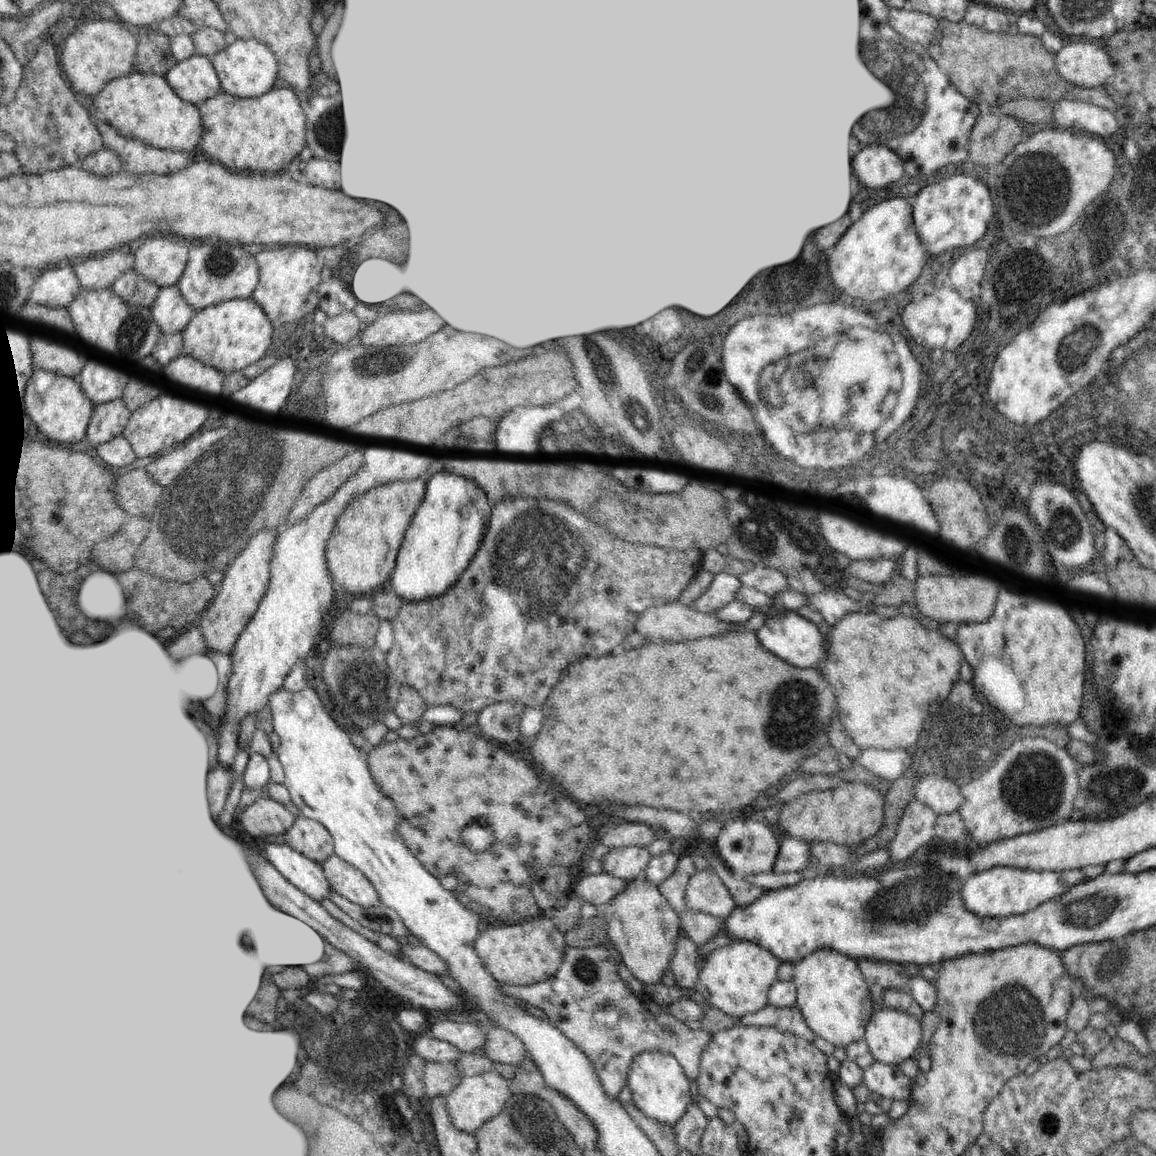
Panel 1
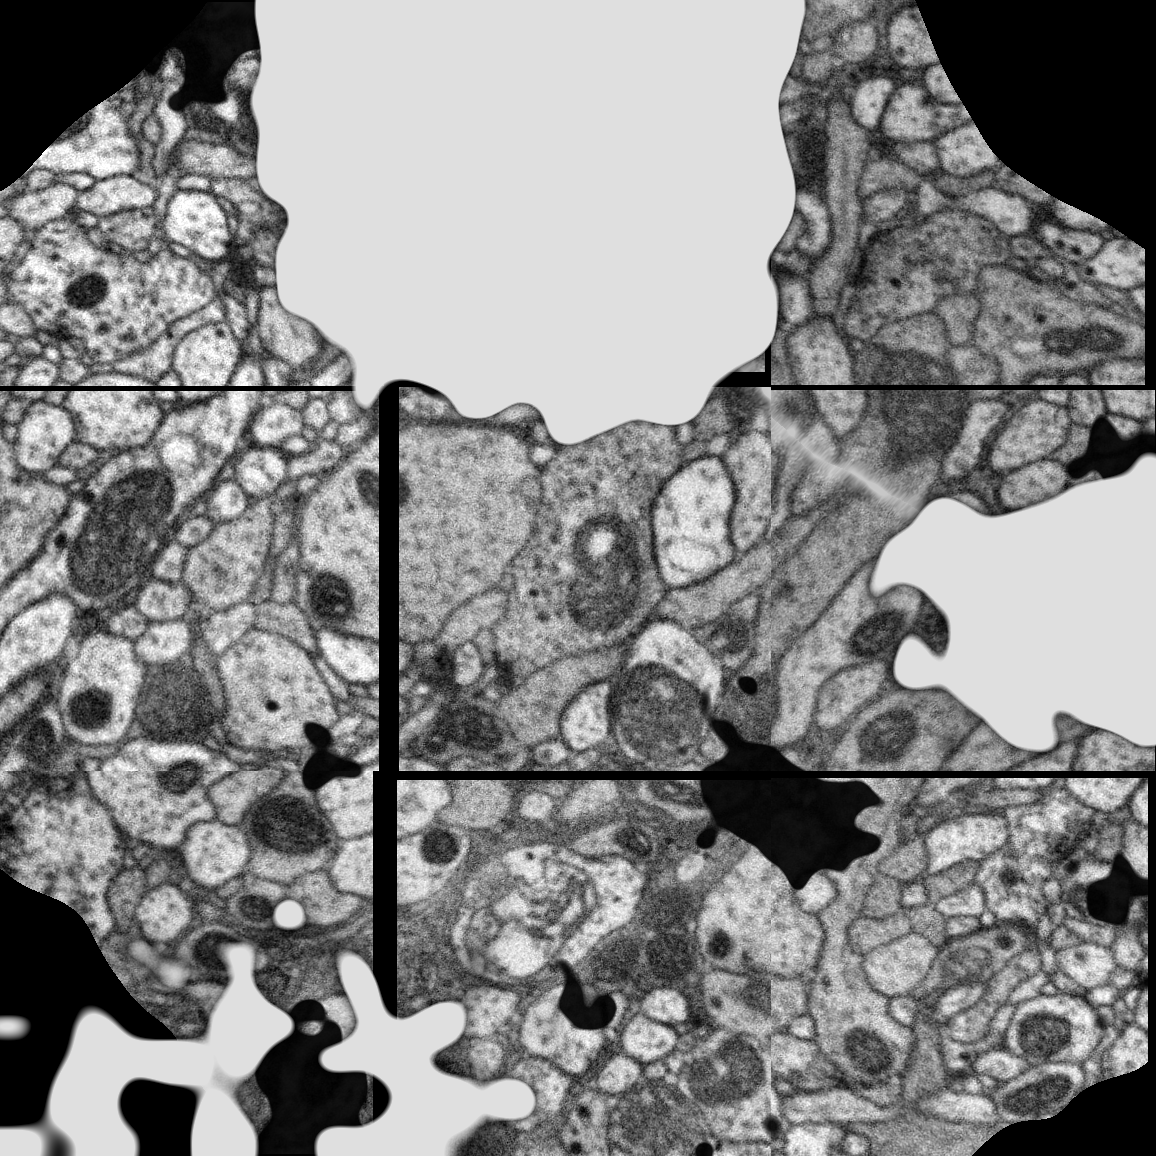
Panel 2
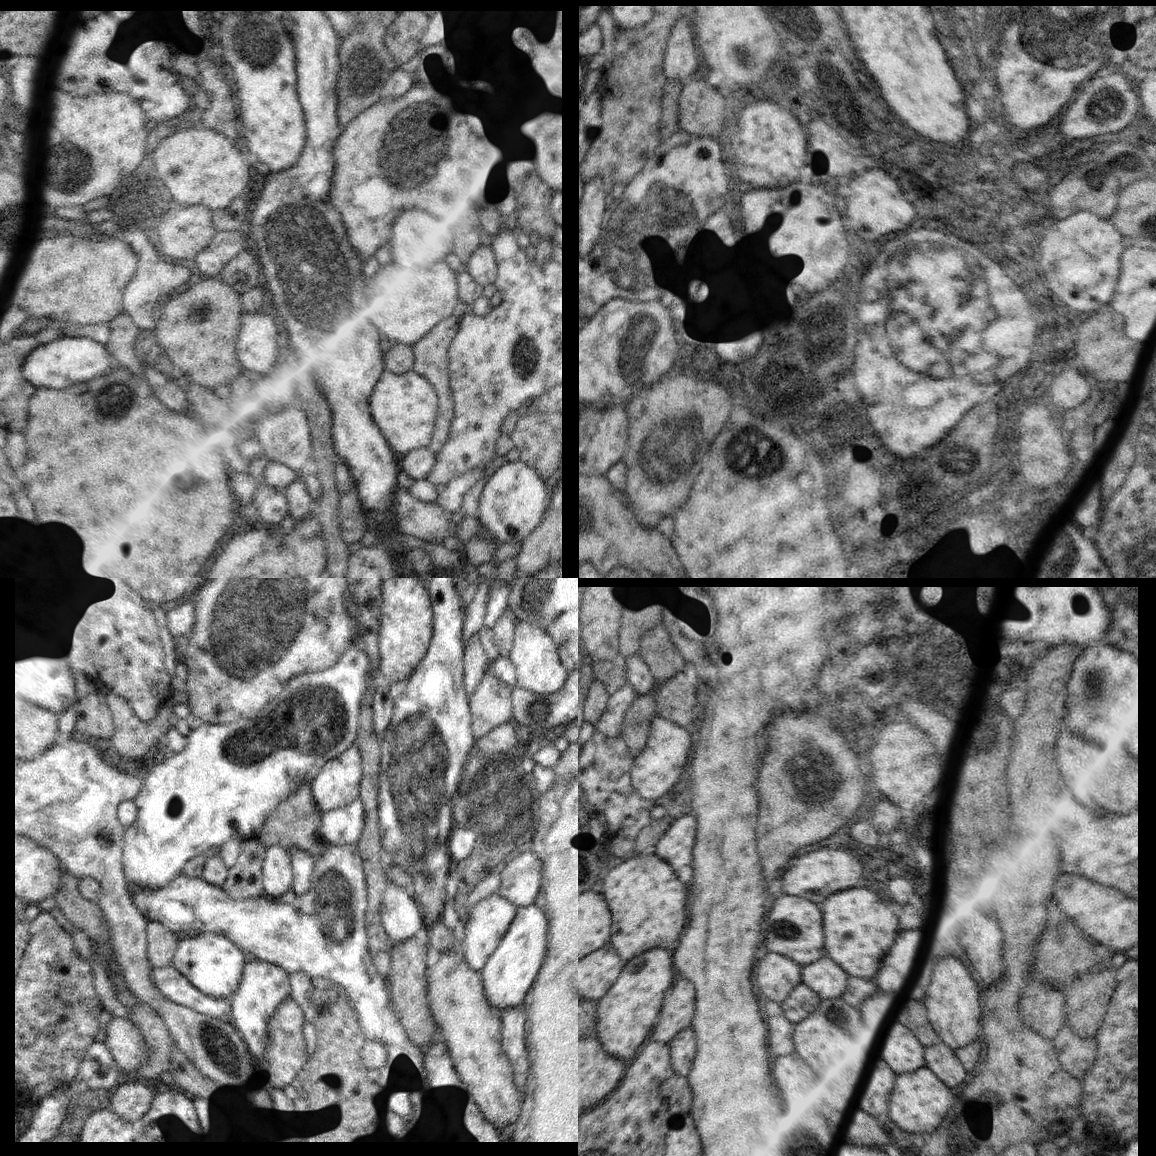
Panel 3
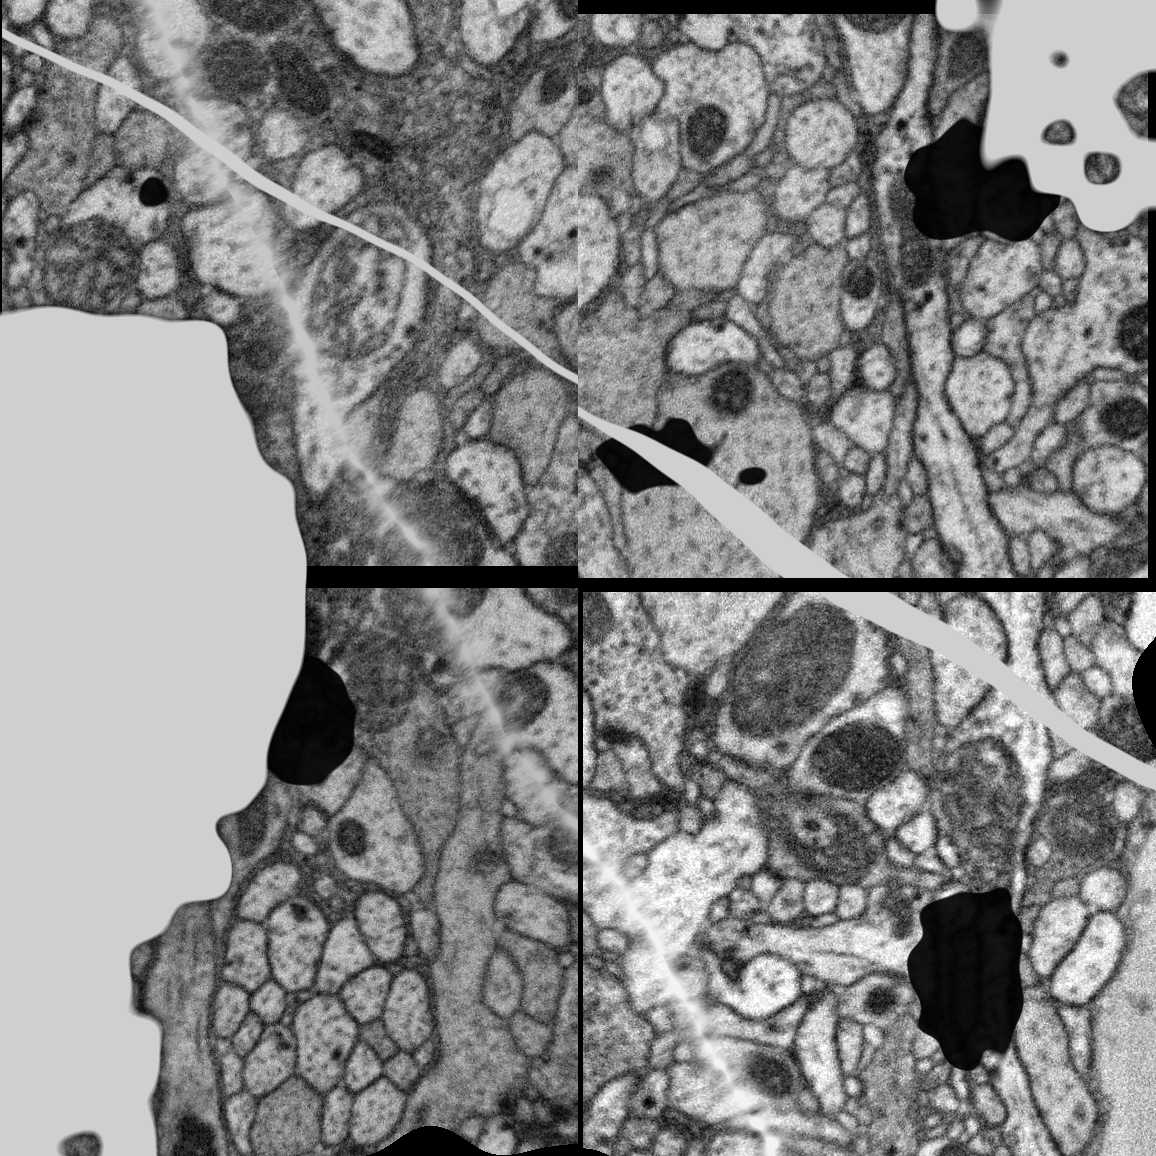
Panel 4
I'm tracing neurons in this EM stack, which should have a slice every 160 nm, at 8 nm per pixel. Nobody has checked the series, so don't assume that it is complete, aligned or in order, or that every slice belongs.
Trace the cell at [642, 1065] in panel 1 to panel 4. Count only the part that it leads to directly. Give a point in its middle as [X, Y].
[1106, 479]

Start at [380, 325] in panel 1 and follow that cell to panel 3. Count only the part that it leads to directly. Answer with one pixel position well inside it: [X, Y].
[905, 769]

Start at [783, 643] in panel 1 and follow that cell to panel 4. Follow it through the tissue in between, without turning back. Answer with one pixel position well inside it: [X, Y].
[702, 346]

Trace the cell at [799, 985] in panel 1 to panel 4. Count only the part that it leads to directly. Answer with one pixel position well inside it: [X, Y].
[999, 276]

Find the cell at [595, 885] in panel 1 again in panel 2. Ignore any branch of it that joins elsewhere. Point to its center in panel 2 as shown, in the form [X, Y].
[333, 374]

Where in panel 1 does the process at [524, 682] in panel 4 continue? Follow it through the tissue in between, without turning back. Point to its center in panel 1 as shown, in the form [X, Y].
[449, 524]

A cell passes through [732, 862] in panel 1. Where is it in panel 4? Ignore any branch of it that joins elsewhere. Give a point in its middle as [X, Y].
[876, 369]

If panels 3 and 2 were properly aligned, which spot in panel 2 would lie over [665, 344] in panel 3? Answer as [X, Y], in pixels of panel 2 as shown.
[708, 1062]

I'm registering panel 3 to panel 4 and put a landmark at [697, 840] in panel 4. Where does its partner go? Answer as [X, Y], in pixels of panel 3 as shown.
[178, 785]

